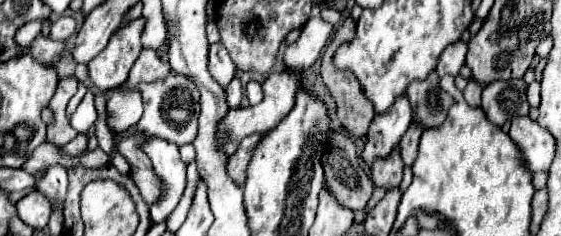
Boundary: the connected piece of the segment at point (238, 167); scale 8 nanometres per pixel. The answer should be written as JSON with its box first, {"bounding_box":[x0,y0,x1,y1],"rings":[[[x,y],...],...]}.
{"bounding_box":[226,134,262,186],"rings":[[[252,134],[252,136],[244,138],[242,144],[240,144],[240,148],[238,148],[238,152],[226,162],[228,174],[236,180],[238,186],[242,186],[242,184],[246,182],[246,166],[248,166],[248,162],[250,162],[252,150],[254,150],[256,144],[260,142],[260,138],[262,138],[262,134]]]}

